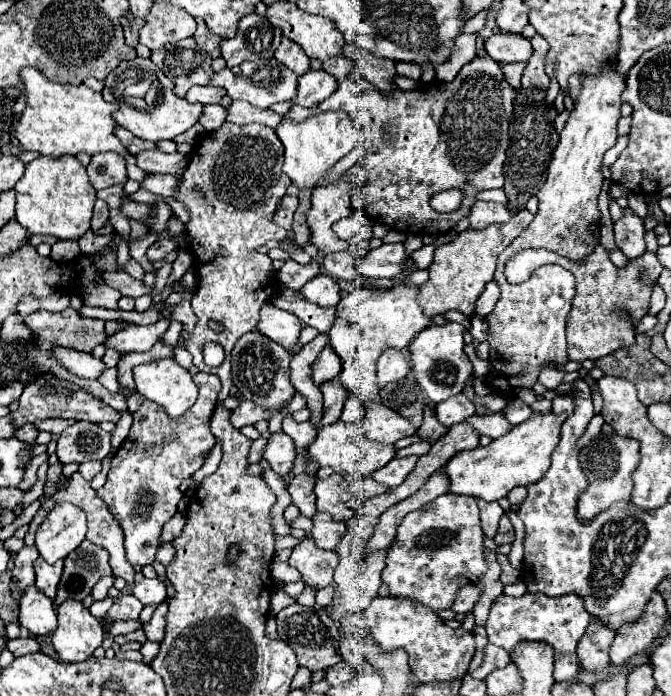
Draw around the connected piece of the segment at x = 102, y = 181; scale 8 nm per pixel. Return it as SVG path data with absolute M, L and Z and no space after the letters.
M103 152L93 154L91 162L87 166L87 174L91 180L91 186L95 190L103 190L113 184L121 184L127 180L127 168L125 158L115 152Z

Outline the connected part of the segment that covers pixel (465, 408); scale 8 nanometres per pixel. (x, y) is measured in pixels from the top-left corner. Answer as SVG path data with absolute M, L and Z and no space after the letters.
M457 394L445 402L439 402L435 406L435 414L437 414L437 420L443 424L443 426L453 426L453 424L459 424L463 422L465 418L473 416L475 414L475 404L465 396L465 394Z

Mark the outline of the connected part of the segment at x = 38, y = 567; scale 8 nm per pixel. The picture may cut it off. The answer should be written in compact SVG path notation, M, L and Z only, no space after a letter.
M37 558L35 560L35 586L47 594L47 598L55 598L55 592L57 592L57 584L59 584L59 578L61 578L61 570L63 570L63 560L55 562L55 564L47 564L43 558Z

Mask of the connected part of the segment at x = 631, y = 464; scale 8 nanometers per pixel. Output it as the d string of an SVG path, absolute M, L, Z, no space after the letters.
M601 434L595 442L581 448L579 460L581 460L583 472L587 474L587 480L589 480L587 490L579 498L579 510L577 510L579 520L591 522L593 516L603 512L615 500L625 500L625 502L629 500L631 490L633 490L631 472L639 464L639 442L635 442L631 438L623 438L619 434L611 434L611 436Z

